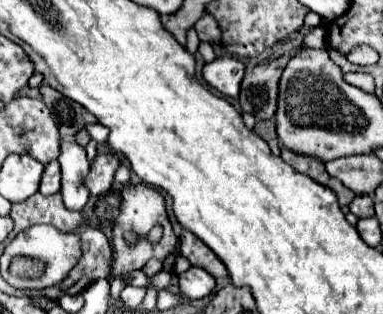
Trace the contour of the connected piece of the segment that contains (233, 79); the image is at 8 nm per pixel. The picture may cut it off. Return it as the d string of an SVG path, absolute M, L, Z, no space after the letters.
M219 57L203 67L203 79L227 97L237 97L245 65L233 57Z

